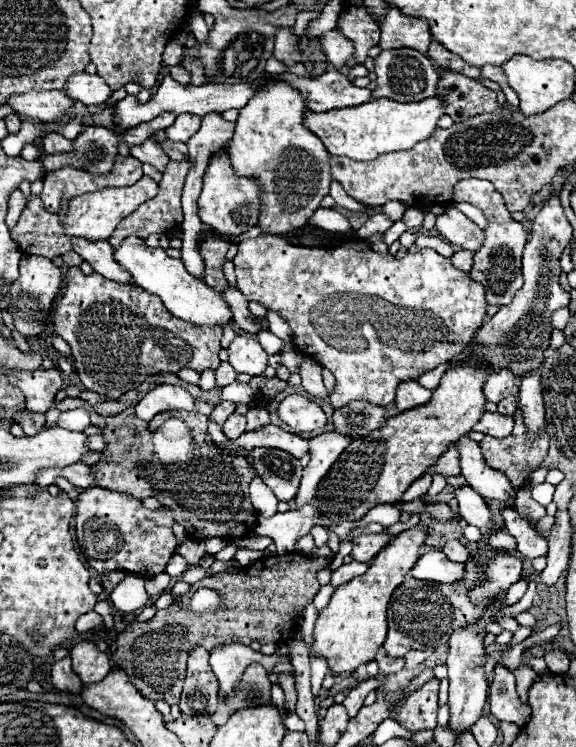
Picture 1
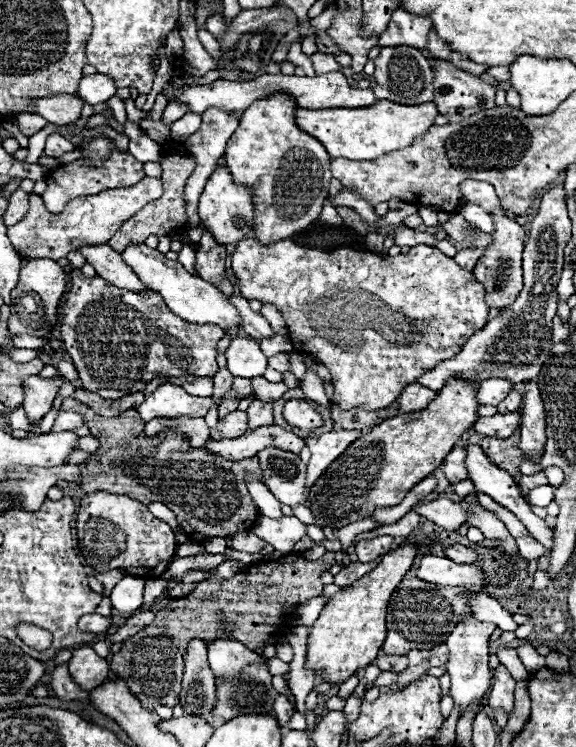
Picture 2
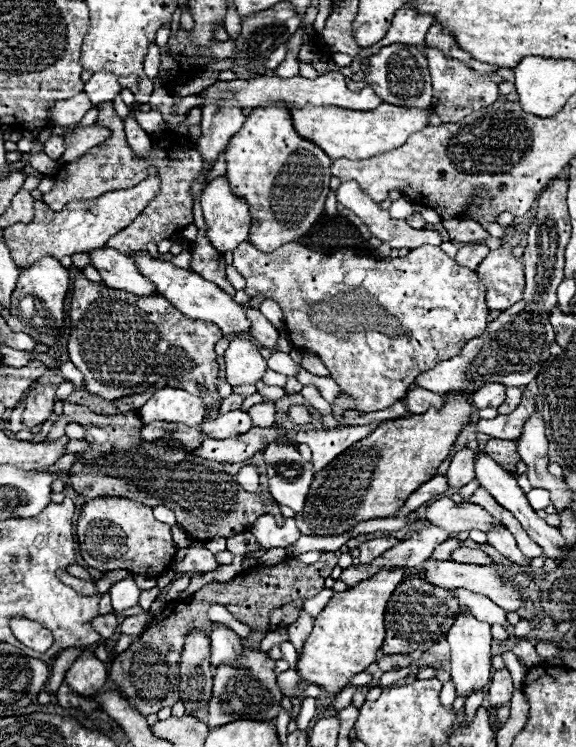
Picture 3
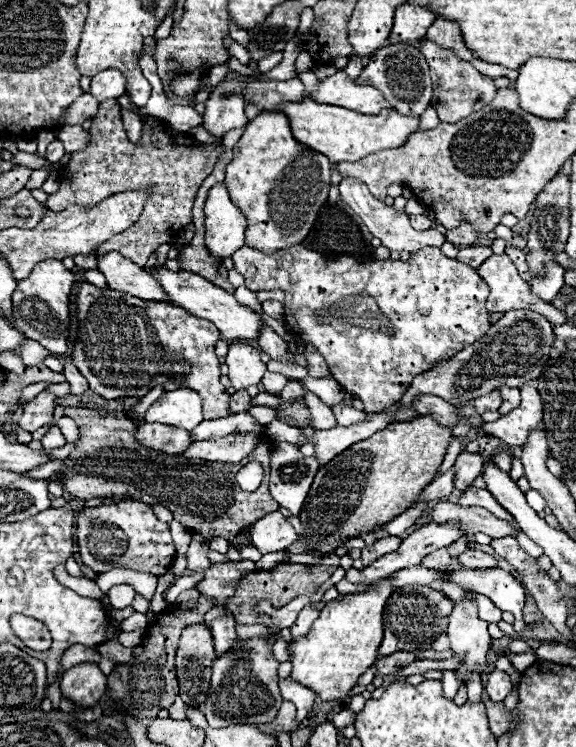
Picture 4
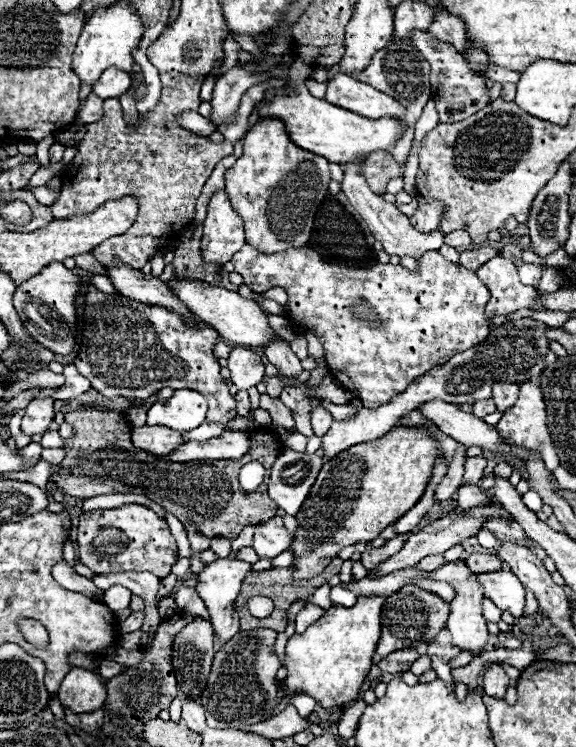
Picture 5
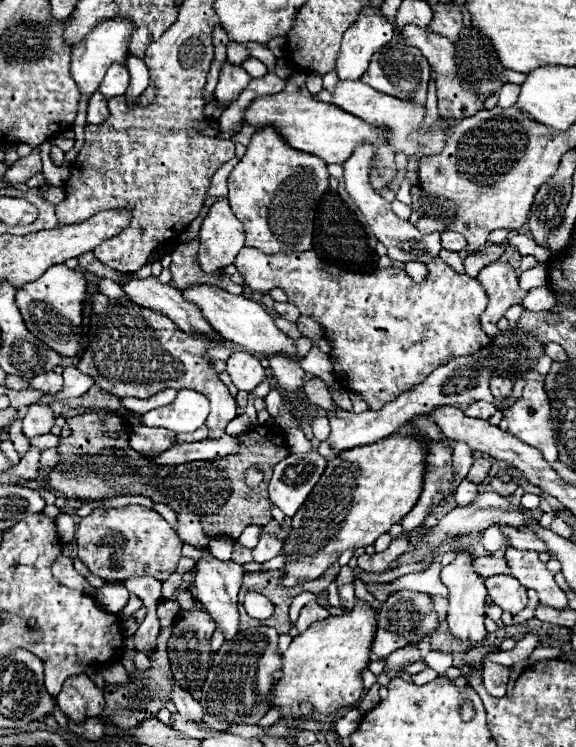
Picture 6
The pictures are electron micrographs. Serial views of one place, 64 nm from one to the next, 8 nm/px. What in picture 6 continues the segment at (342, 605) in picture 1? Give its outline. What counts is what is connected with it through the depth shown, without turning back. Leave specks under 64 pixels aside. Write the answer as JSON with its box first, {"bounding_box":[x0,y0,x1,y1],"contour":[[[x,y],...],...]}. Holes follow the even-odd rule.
{"bounding_box":[270,604,376,718],"contour":[[[370,604],[356,606],[344,616],[330,616],[314,622],[306,632],[296,636],[282,654],[284,676],[270,692],[270,708],[280,708],[280,718],[304,718],[300,704],[310,702],[320,714],[332,714],[338,708],[352,706],[364,694],[360,672],[370,664],[370,644],[376,632],[376,610]]]}

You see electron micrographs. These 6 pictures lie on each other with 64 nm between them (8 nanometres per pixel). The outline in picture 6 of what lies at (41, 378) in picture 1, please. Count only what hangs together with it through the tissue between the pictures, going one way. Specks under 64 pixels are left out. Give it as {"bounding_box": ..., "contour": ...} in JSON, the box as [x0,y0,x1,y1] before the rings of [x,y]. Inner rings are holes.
{"bounding_box":[22,404,54,438],"contour":[[[30,404],[28,414],[22,420],[22,430],[26,438],[48,434],[54,426],[54,414],[48,404]]]}

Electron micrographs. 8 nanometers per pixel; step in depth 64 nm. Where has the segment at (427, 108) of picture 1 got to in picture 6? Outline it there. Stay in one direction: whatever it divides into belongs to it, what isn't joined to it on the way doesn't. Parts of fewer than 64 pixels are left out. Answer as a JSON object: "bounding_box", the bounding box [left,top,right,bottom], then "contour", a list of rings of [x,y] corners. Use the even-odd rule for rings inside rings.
{"bounding_box":[244,72,386,164],"contour":[[[298,72],[286,84],[286,88],[282,92],[254,98],[244,112],[244,124],[250,124],[254,128],[272,126],[282,134],[282,138],[288,142],[290,148],[302,150],[306,154],[314,154],[328,164],[346,162],[350,158],[350,154],[354,152],[354,148],[362,142],[370,142],[372,146],[386,144],[384,128],[370,126],[370,124],[362,122],[360,118],[354,118],[352,114],[340,110],[338,106],[332,106],[326,102],[316,102],[314,96],[306,90],[306,84],[304,84],[306,76],[308,76],[308,72]]]}

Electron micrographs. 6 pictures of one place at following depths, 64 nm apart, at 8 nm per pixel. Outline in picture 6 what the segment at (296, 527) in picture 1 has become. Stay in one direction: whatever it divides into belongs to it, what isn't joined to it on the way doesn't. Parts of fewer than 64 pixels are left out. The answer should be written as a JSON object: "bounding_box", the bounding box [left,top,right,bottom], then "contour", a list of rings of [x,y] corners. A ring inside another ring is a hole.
{"bounding_box":[252,532,284,564],"contour":[[[262,532],[258,546],[252,548],[252,558],[254,558],[254,562],[260,562],[260,564],[262,564],[262,562],[266,562],[266,560],[272,560],[274,556],[278,556],[278,554],[282,552],[282,544],[284,544],[284,540],[278,540],[278,538]]]}

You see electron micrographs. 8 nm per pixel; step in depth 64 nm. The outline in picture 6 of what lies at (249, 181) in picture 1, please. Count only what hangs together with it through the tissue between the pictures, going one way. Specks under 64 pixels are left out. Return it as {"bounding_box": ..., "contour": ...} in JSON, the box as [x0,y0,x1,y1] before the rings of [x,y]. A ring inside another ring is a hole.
{"bounding_box":[198,198,244,272],"contour":[[[218,198],[200,226],[198,264],[204,272],[220,272],[234,264],[234,258],[244,248],[242,222],[232,214],[228,200]]]}

